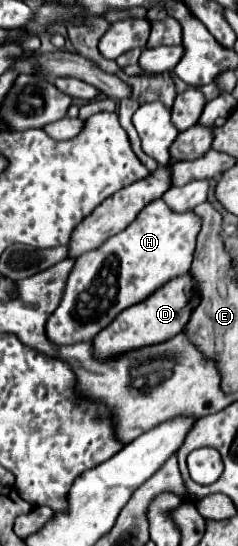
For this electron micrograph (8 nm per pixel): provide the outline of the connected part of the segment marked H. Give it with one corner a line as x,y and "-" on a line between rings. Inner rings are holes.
165,201
149,203
125,231
109,237
101,247
77,259
63,301
45,325
49,341
55,345
89,341
123,309
147,299
173,277
187,273
199,229
201,217
195,211
173,213

